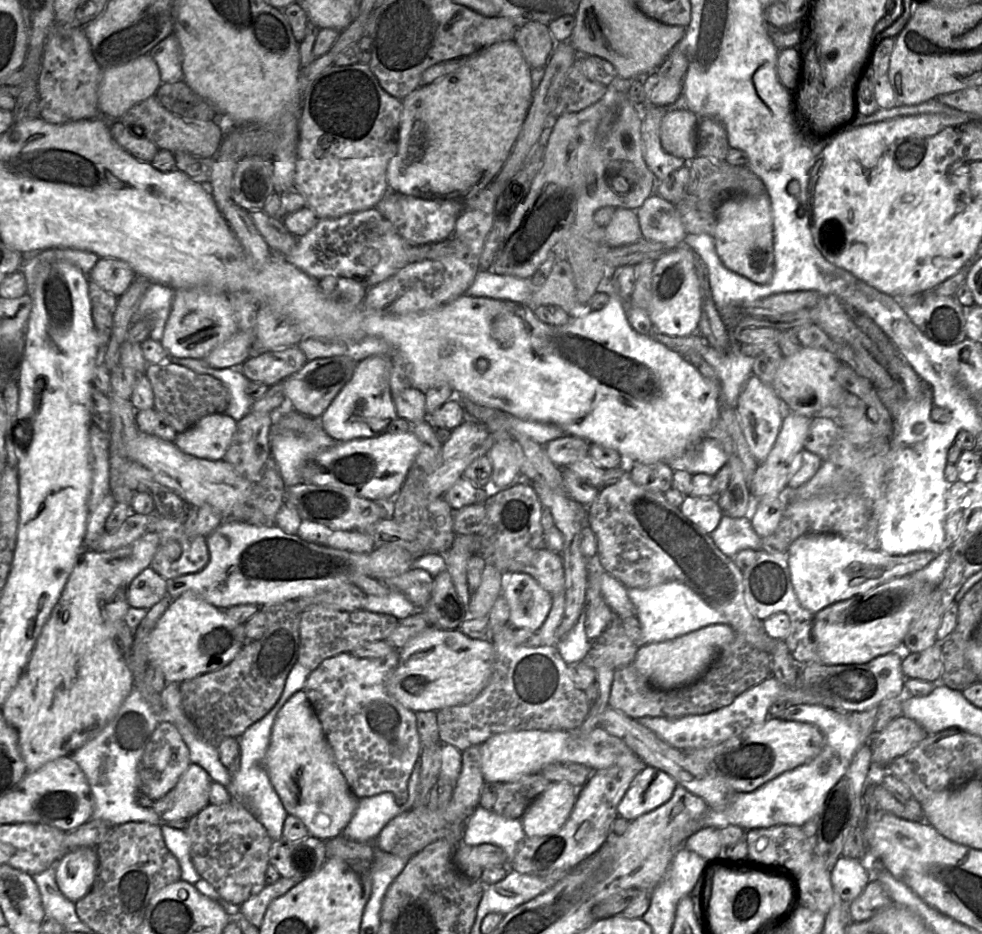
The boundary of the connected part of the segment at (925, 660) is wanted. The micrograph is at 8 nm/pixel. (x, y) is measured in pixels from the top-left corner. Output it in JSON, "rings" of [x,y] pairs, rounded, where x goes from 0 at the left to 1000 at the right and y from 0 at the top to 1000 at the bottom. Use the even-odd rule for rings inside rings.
{"rings":[[[953,687],[938,698],[923,700],[918,716],[923,726],[956,730],[960,718],[957,688]]]}

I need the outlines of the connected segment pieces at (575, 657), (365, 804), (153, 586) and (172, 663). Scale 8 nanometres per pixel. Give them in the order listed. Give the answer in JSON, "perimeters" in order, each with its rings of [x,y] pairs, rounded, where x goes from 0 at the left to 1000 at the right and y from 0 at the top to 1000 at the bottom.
{"perimeters":[[[[597,653],[584,673],[565,690],[577,712],[593,708],[603,693],[602,686],[598,683],[596,667]]],[[[427,813],[415,836],[414,858],[409,862],[403,859],[398,848],[365,855],[364,865],[347,894],[366,903],[380,901],[398,877],[422,864],[426,854],[428,823]]],[[[151,607],[133,623],[130,647],[133,651],[151,654],[169,638],[169,631],[170,621]]],[[[189,634],[177,642],[149,683],[151,712],[161,712],[170,731],[181,731],[224,717],[232,712],[251,688],[248,668],[236,664],[225,653],[202,637]]]]}

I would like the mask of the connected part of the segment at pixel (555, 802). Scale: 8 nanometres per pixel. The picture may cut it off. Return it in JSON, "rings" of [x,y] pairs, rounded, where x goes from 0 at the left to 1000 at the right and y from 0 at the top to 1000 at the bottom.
{"rings":[[[562,837],[536,866],[531,878],[538,896],[549,896],[569,889],[579,876],[591,845],[577,837]]]}

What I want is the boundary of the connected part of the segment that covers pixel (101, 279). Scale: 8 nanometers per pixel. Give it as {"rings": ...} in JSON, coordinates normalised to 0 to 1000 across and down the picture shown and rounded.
{"rings":[[[105,275],[97,283],[91,298],[111,314],[123,318],[135,303],[140,293],[127,279]]]}

